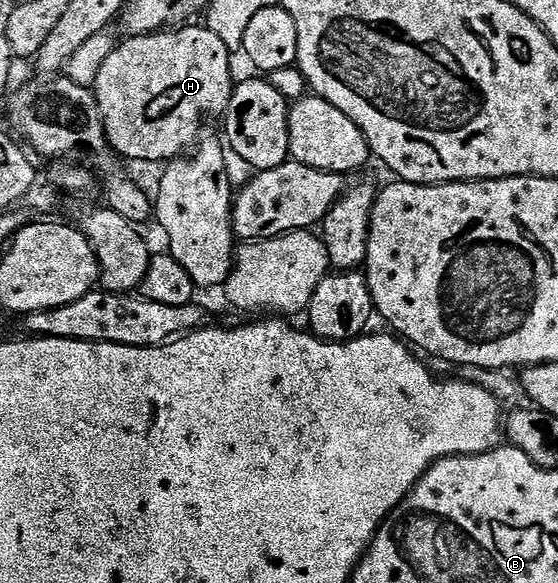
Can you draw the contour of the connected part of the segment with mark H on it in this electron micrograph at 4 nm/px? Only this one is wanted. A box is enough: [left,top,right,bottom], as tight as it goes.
[94,24,234,163]

